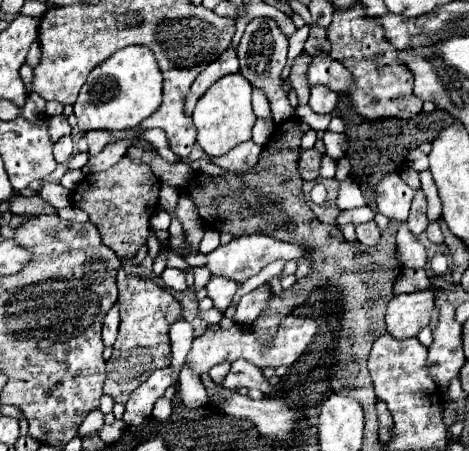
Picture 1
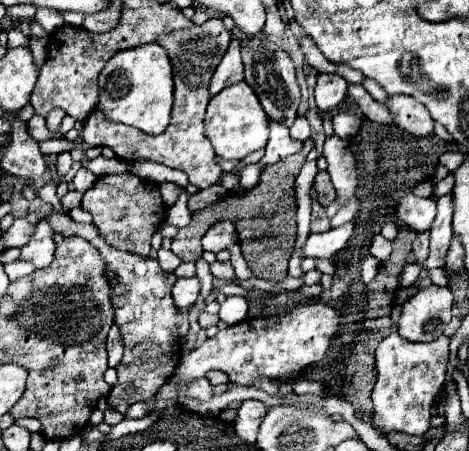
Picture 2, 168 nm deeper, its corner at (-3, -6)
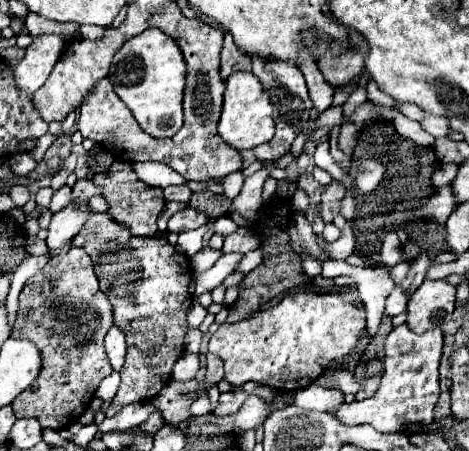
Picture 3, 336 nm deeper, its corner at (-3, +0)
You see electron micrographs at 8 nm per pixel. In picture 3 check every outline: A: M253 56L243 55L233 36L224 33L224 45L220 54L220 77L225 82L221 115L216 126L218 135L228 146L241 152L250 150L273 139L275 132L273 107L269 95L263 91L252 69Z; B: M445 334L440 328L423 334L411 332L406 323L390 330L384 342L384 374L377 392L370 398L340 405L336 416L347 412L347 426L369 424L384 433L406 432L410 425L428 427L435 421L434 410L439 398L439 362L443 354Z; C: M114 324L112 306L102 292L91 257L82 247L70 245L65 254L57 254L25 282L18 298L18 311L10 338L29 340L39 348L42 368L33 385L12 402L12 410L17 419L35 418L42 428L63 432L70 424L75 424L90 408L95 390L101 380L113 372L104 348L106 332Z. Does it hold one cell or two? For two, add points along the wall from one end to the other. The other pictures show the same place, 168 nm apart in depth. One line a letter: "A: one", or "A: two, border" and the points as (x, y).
A: two, border (249, 71), (234, 70), (223, 80)
B: one
C: one

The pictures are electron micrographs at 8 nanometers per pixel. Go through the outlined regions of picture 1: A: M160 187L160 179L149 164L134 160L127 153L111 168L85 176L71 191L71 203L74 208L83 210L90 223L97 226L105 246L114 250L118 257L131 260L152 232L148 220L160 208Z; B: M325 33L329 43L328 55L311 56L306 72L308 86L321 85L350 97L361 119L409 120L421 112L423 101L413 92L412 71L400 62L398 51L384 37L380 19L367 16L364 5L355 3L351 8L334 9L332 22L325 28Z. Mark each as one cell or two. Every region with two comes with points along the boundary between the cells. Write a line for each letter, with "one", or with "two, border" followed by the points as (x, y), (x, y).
A: one
B: two, border (327, 55), (338, 60), (350, 73), (351, 83), (345, 94)

